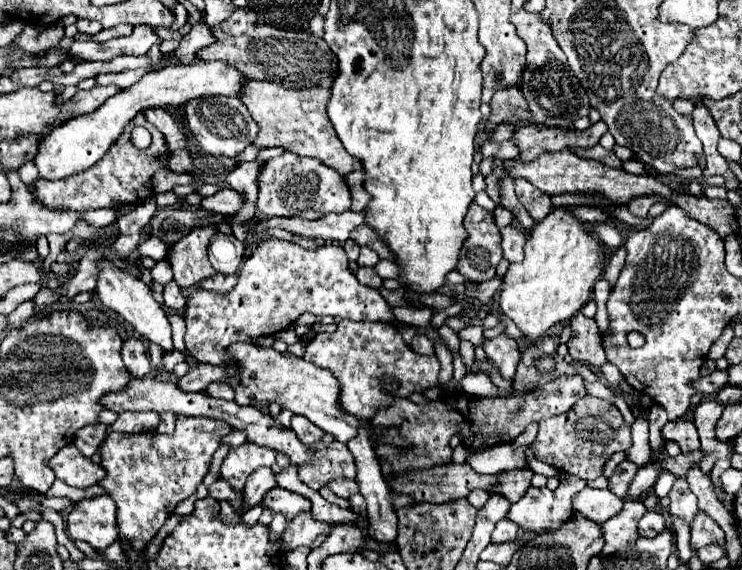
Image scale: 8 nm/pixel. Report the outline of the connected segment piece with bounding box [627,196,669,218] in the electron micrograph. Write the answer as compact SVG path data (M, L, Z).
M643 196L643 198L637 198L635 202L629 202L627 208L631 210L633 216L645 218L647 212L649 212L649 208L651 208L655 202L665 202L665 204L669 204L669 200L665 200L665 198L647 198L647 196Z

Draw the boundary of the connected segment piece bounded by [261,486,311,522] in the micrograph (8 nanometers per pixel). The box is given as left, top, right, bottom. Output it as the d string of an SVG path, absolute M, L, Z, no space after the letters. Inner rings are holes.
M273 488L269 490L263 500L261 500L263 508L269 508L271 512L281 512L285 514L285 520L291 522L297 514L301 512L309 512L311 510L311 502L307 498L303 498L301 494L283 490L283 488Z

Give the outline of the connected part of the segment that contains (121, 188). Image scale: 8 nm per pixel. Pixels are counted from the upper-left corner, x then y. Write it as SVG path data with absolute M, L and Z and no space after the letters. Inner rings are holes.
M137 114L131 124L125 126L123 134L117 138L117 142L109 148L109 152L93 164L89 170L61 178L61 180L37 180L37 200L47 208L67 208L75 212L87 212L93 208L111 208L111 202L143 202L143 198L149 198L153 194L151 178L153 174L167 164L167 146L163 136L145 120L143 114ZM135 126L143 126L151 132L151 146L145 150L139 150L131 142L131 130Z

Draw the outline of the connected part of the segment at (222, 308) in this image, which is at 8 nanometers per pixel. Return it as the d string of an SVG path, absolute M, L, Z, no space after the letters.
M269 238L259 244L259 248L245 260L245 264L239 270L239 282L237 286L227 294L215 294L215 292L193 292L187 298L187 334L185 334L185 346L187 352L199 360L209 362L213 366L223 366L229 376L239 376L241 368L237 360L227 356L227 348L235 342L253 342L259 336L275 336L277 332L291 326L303 312L311 312L317 318L321 316L341 316L347 320L363 320L363 322L391 322L393 314L385 298L379 294L379 290L371 286L363 286L355 274L349 270L349 260L345 250L339 244L323 246L319 250L305 250L297 244Z

